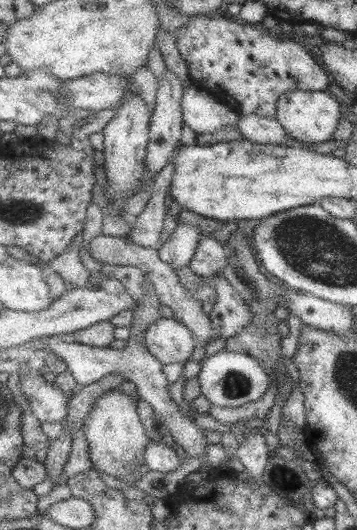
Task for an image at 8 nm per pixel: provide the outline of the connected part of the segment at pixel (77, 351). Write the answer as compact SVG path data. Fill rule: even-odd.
M146 276L146 281L144 281L144 292L146 292L146 295L144 295L144 298L141 298L139 306L131 315L126 349L113 350L110 347L87 346L76 341L68 341L68 335L54 335L48 336L48 340L51 342L51 350L66 361L69 372L72 373L78 387L85 387L98 382L110 374L120 374L120 376L128 378L128 381L133 382L137 387L138 396L141 400L152 406L159 424L167 428L175 442L185 449L188 456L202 458L206 454L206 448L208 448L208 440L202 435L203 430L194 423L189 414L185 415L180 410L178 403L170 394L170 382L168 382L166 374L162 372L162 362L152 355L146 343L140 339L144 338L144 333L152 326L153 322L162 318L162 312L160 312L162 303L158 293L156 293L156 287L154 287L152 279L148 276Z

